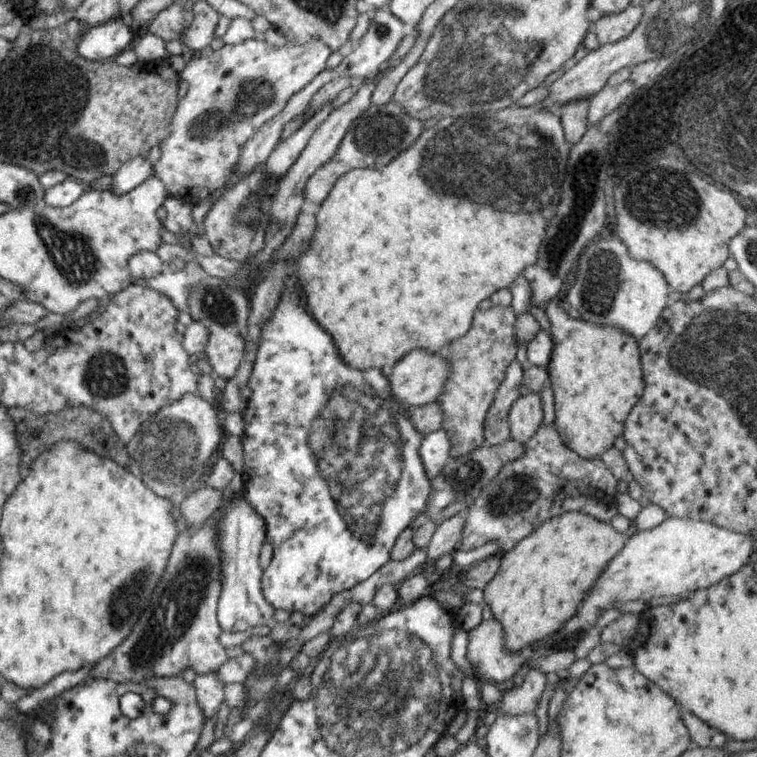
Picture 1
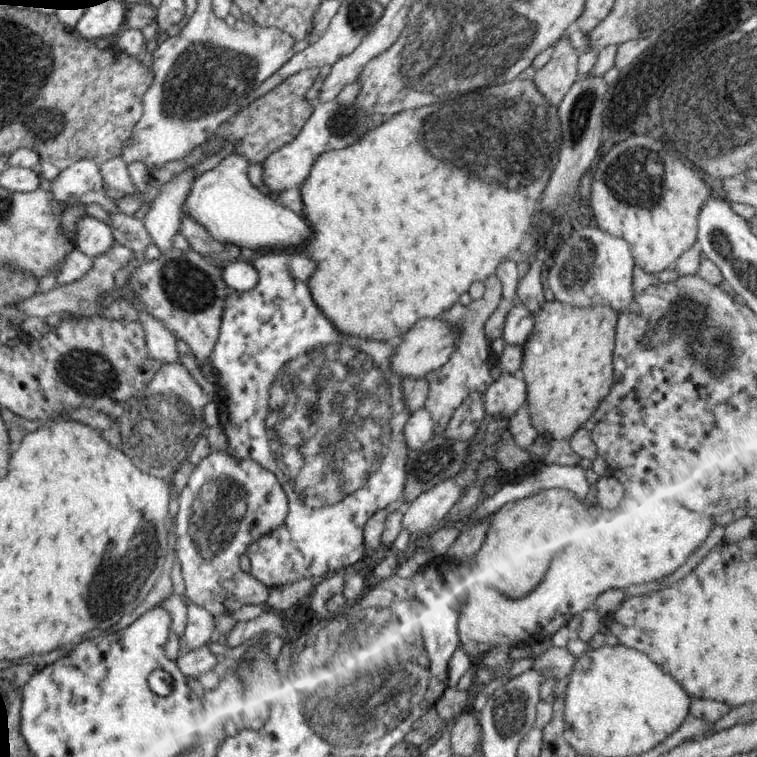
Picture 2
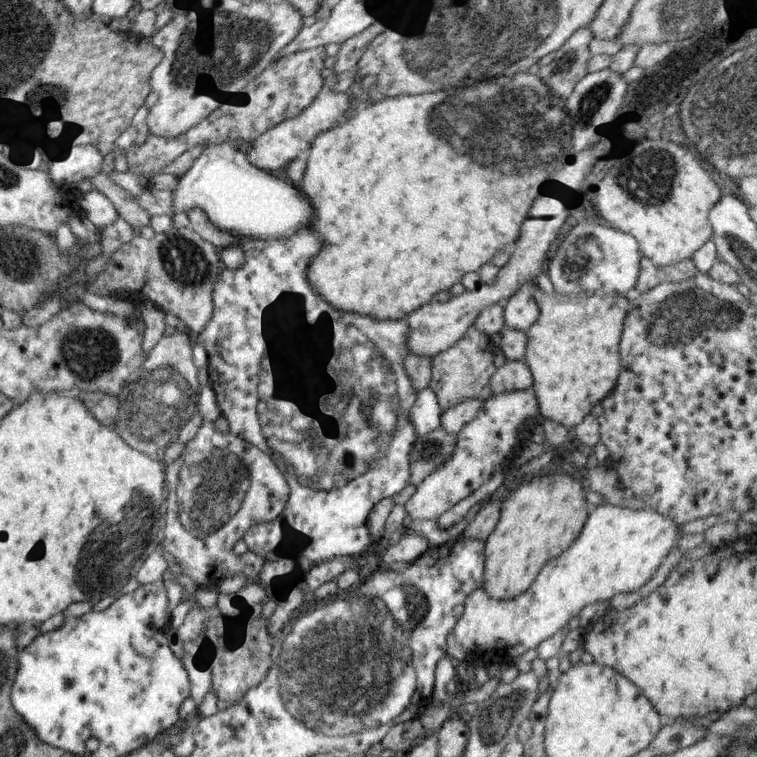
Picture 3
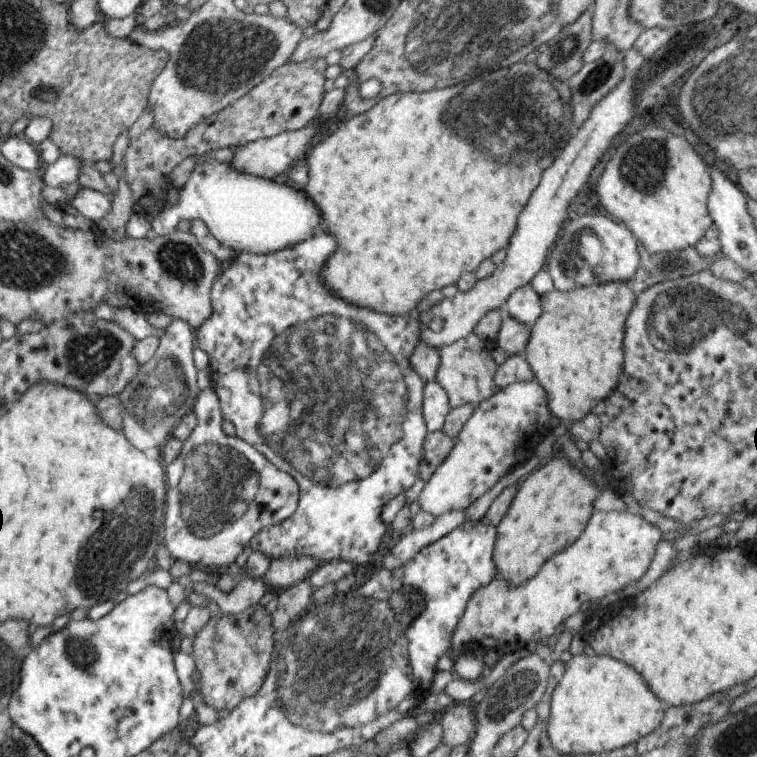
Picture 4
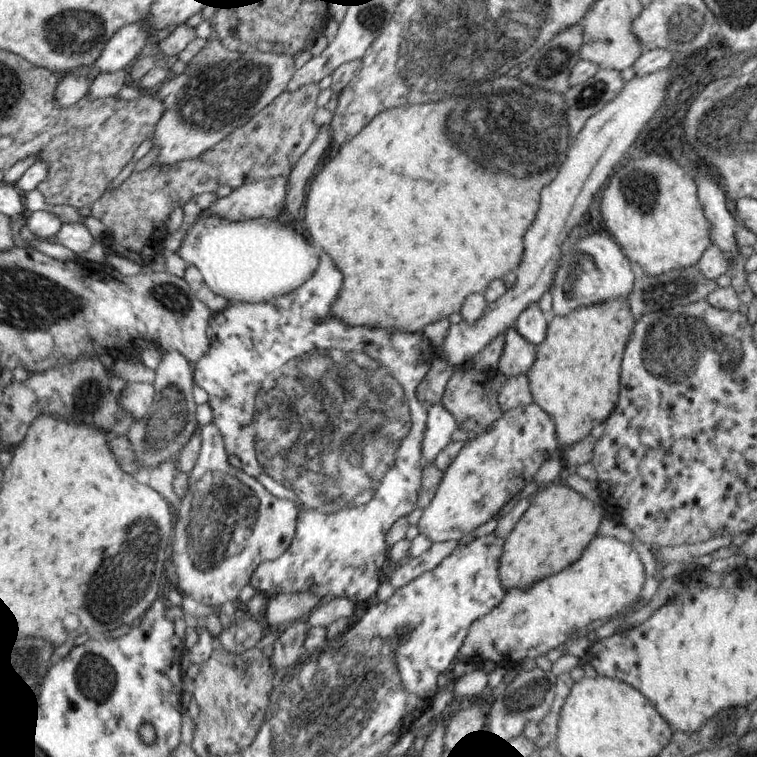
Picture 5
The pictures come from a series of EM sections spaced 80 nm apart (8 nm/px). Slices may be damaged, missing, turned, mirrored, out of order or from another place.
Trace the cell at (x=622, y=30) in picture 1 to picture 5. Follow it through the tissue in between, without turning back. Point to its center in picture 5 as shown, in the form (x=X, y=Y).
(x=610, y=44)

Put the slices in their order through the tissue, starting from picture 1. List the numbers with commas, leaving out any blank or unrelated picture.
1, 2, 3, 4, 5

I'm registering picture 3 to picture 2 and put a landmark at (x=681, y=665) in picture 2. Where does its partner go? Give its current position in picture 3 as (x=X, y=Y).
(x=651, y=680)

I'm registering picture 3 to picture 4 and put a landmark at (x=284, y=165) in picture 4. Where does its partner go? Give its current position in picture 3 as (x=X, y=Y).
(x=286, y=156)

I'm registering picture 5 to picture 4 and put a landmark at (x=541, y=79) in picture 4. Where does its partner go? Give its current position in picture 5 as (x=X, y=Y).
(x=524, y=101)

